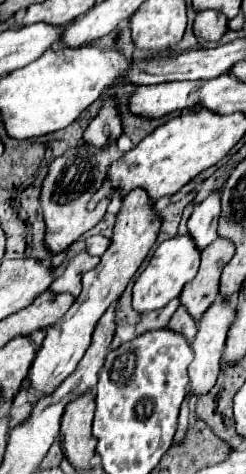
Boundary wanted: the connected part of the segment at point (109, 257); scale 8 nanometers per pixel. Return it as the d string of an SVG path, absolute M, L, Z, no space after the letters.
M141 187L131 189L123 199L121 211L117 213L109 249L103 253L97 267L83 275L83 291L75 299L71 309L65 313L65 317L47 329L41 351L37 353L31 365L31 373L29 373L29 383L31 387L37 389L39 395L51 393L77 367L79 359L85 355L91 343L91 333L97 321L123 295L131 277L135 275L139 265L145 261L149 249L153 247L159 235L159 229L161 229L161 217L157 215L155 205L149 199L149 193Z

